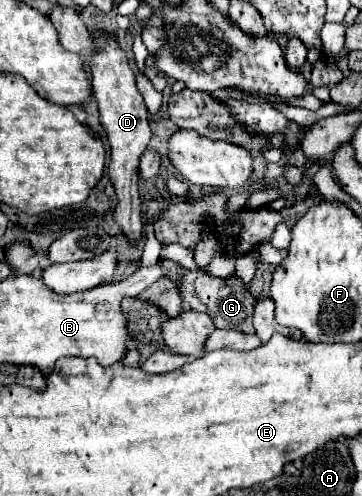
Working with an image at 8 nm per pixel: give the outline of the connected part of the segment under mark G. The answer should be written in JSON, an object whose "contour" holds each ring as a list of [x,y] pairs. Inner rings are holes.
{"contour":[[[178,268],[182,270],[180,274],[180,296],[186,302],[188,308],[196,310],[196,312],[206,312],[210,314],[210,318],[214,320],[216,328],[230,328],[230,330],[240,330],[244,334],[254,334],[254,326],[252,326],[252,316],[254,316],[254,306],[256,306],[256,298],[244,290],[244,284],[240,278],[236,276],[228,276],[228,278],[216,278],[210,276],[202,270],[186,270],[186,268]]]}

